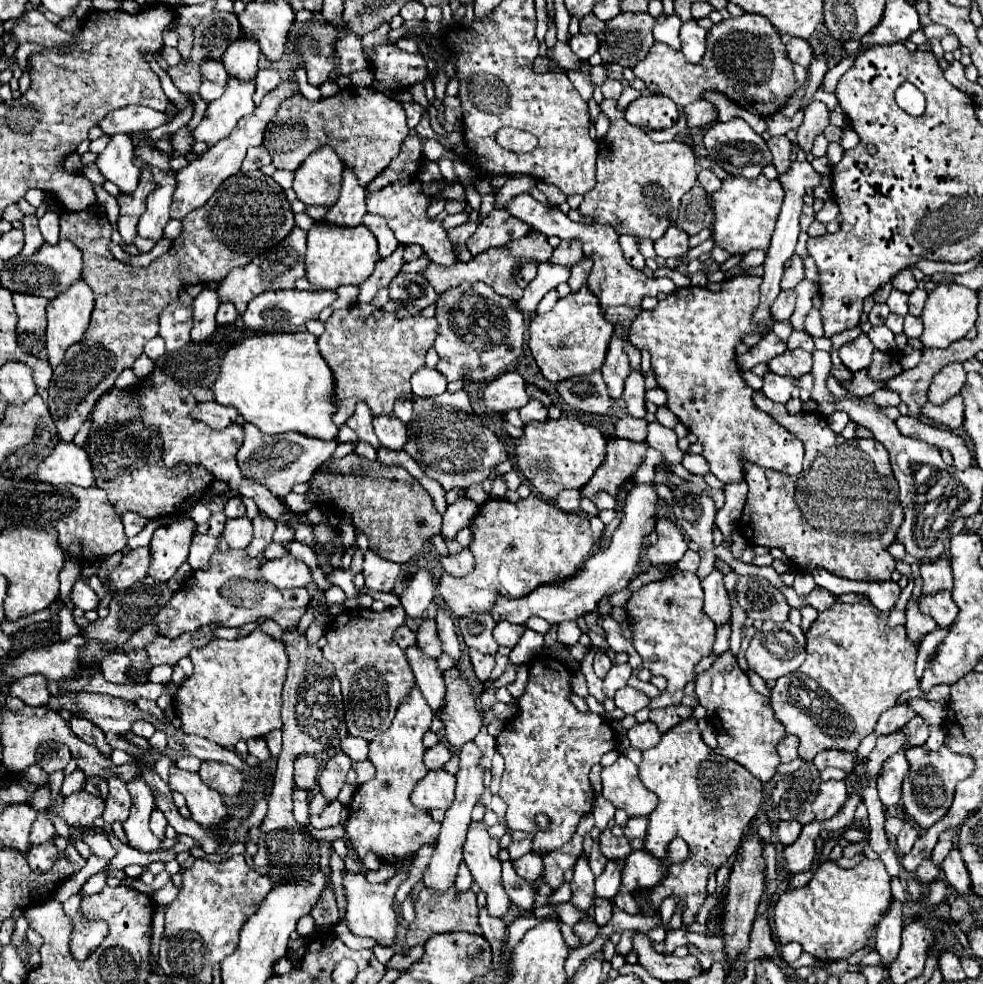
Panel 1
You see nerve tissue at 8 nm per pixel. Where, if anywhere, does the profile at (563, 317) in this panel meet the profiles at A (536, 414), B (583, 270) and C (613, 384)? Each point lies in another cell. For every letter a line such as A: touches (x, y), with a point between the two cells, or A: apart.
A: apart
B: touches (579, 288)
C: touches (608, 346)

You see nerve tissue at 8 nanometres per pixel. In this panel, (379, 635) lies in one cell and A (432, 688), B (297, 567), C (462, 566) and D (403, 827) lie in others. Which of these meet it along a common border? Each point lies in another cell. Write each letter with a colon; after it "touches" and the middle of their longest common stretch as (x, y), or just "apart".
A: touches (410, 667)
B: apart
C: apart
D: touches (393, 717)

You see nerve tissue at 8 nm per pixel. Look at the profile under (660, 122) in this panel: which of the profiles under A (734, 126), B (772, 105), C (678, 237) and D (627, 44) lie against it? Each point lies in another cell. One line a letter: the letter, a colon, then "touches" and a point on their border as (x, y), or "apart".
A: apart
B: touches (666, 97)
C: apart
D: apart

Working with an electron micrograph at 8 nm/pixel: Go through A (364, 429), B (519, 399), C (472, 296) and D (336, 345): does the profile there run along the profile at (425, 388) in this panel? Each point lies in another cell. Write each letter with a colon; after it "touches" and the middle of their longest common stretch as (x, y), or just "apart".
A: apart
B: apart
C: touches (441, 374)
D: touches (411, 377)

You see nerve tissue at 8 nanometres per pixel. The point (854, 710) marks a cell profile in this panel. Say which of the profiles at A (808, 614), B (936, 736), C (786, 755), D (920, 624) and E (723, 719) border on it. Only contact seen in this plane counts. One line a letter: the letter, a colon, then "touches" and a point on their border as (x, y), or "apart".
A: touches (812, 622)
B: apart
C: touches (796, 741)
D: touches (908, 638)
E: touches (776, 718)

